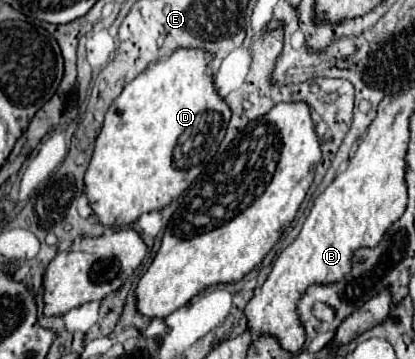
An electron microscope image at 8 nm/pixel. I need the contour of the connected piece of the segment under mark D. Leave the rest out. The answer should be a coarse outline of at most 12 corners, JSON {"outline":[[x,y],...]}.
{"outline":[[180,48],[112,102],[84,176],[100,224],[162,210],[230,108]]}

